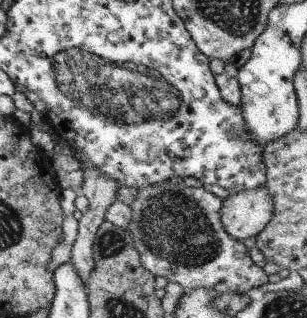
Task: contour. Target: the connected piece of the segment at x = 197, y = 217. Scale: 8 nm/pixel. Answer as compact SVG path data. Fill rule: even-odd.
M169 178L163 184L151 184L151 186L140 188L137 198L131 202L130 206L133 218L127 230L139 252L141 264L154 277L163 276L168 282L177 282L185 291L207 288L217 293L229 294L257 294L257 288L267 284L268 275L251 260L249 248L243 241L229 236L223 228L220 217L223 201L205 190L203 186L189 188L181 178Z

